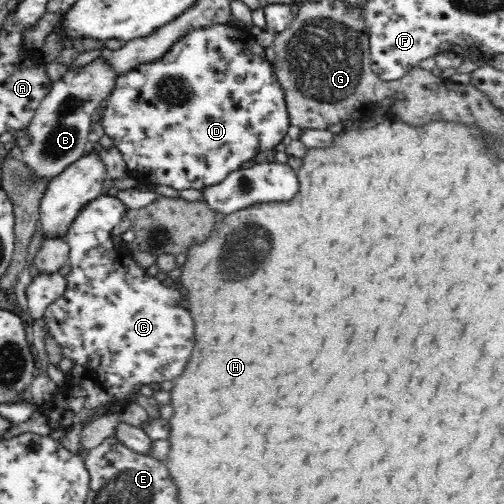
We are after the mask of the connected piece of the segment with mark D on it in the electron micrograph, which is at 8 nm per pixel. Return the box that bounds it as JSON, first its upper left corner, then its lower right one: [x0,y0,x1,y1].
[103,24,291,191]

